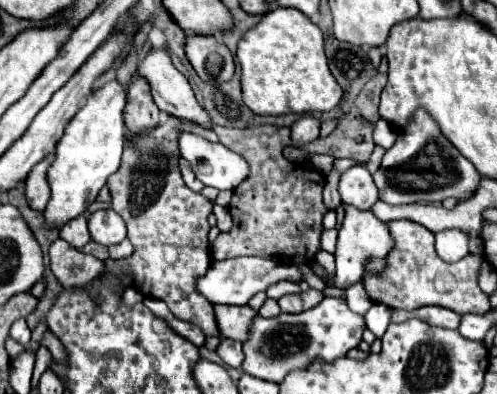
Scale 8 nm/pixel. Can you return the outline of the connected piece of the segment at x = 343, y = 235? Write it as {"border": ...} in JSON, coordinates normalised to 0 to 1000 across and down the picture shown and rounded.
{"border":[[[688,518],[688,523],[696,533],[696,553],[692,553],[688,579],[680,589],[680,619],[676,619],[676,640],[672,640],[676,685],[664,706],[648,706],[648,711],[692,741],[728,706],[744,660],[773,655],[785,640],[793,614],[785,604],[777,569],[769,558],[761,558],[744,533],[712,533],[712,523],[696,523],[696,518]]]}

